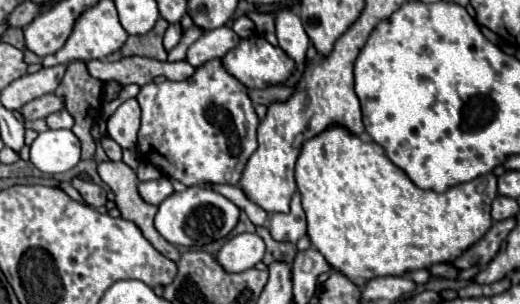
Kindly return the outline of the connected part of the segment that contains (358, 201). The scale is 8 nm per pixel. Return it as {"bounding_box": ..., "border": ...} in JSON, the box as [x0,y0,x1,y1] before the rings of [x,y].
{"bounding_box":[296,125,496,279],"border":[[[332,125],[302,145],[296,161],[296,185],[308,221],[308,237],[326,261],[348,279],[372,279],[384,275],[404,275],[432,263],[448,263],[474,245],[492,225],[490,207],[496,199],[496,175],[486,173],[474,181],[454,185],[444,193],[418,189],[402,169],[398,169],[378,143],[362,141],[346,127]]]}

